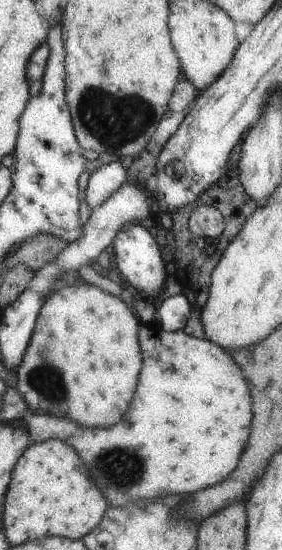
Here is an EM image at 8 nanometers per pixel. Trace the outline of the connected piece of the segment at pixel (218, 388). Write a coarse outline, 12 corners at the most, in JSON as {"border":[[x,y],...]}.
{"border":[[138,330],[127,422],[27,411],[109,507],[193,494],[237,466],[249,388],[230,352]]}

